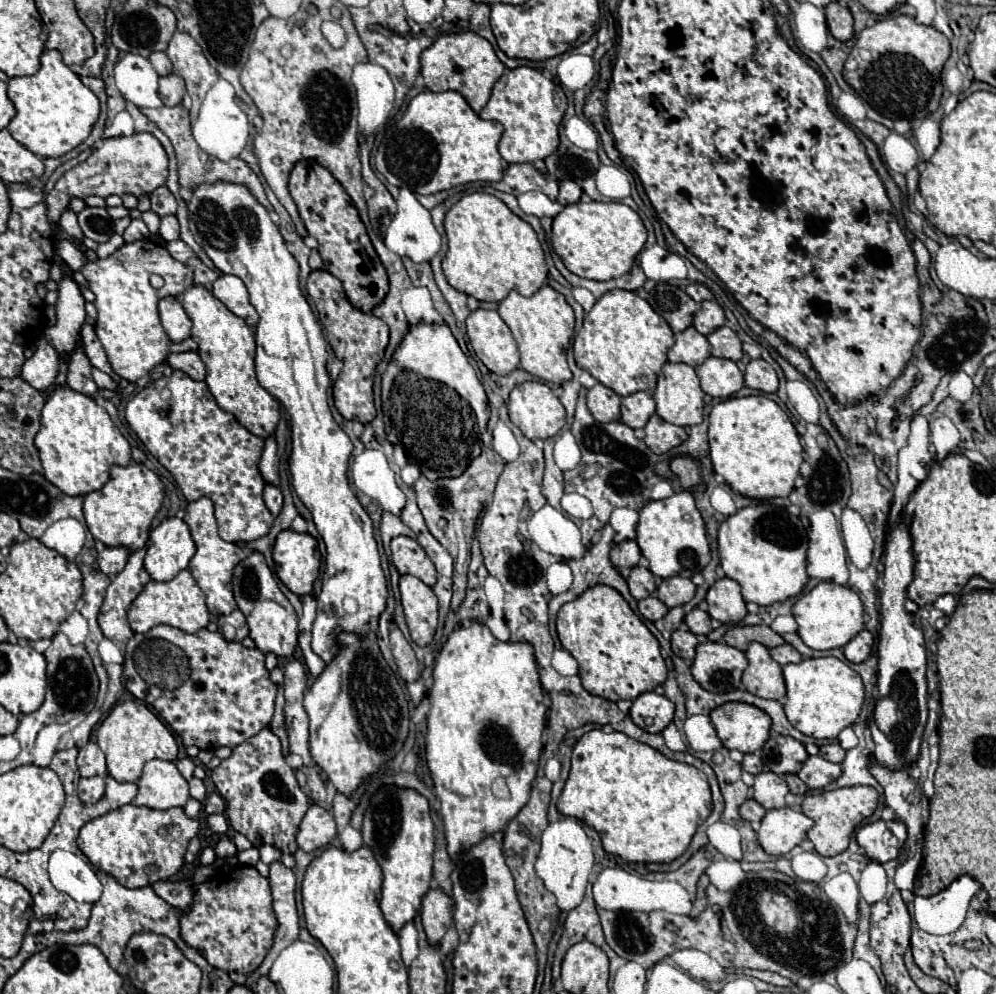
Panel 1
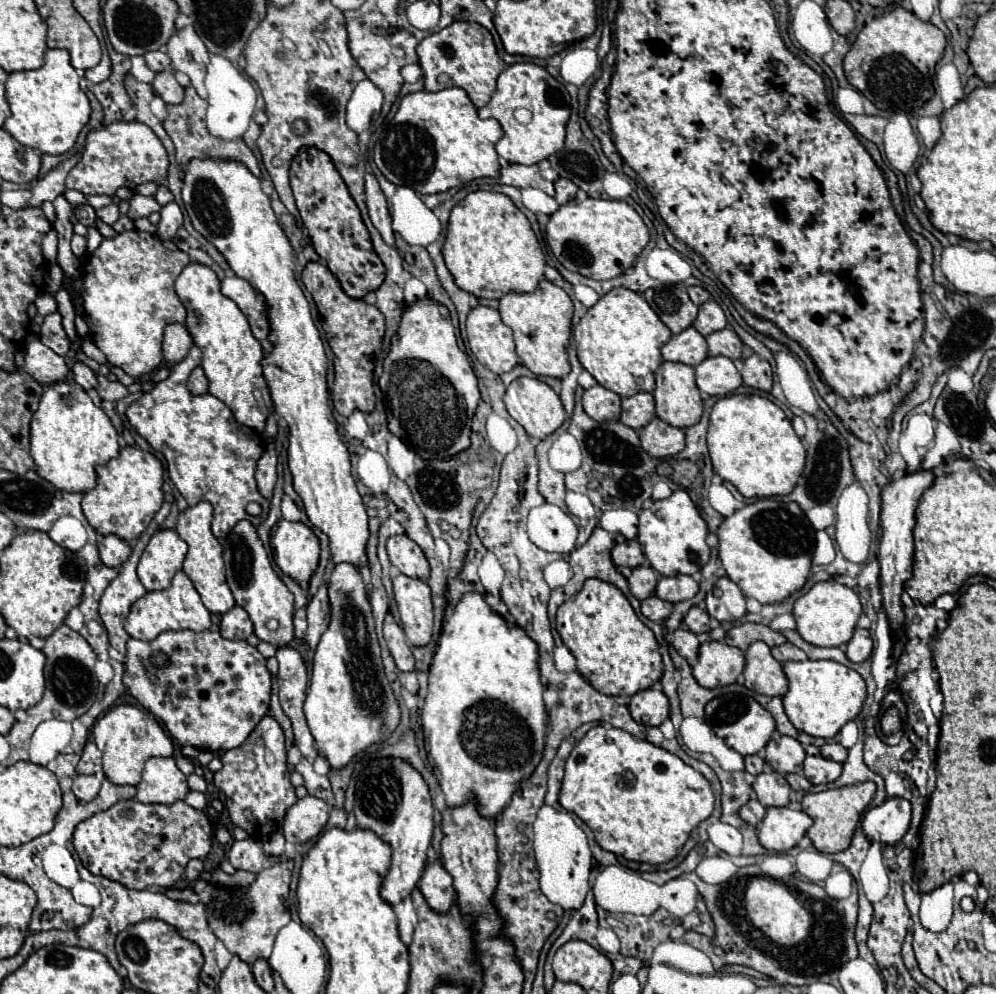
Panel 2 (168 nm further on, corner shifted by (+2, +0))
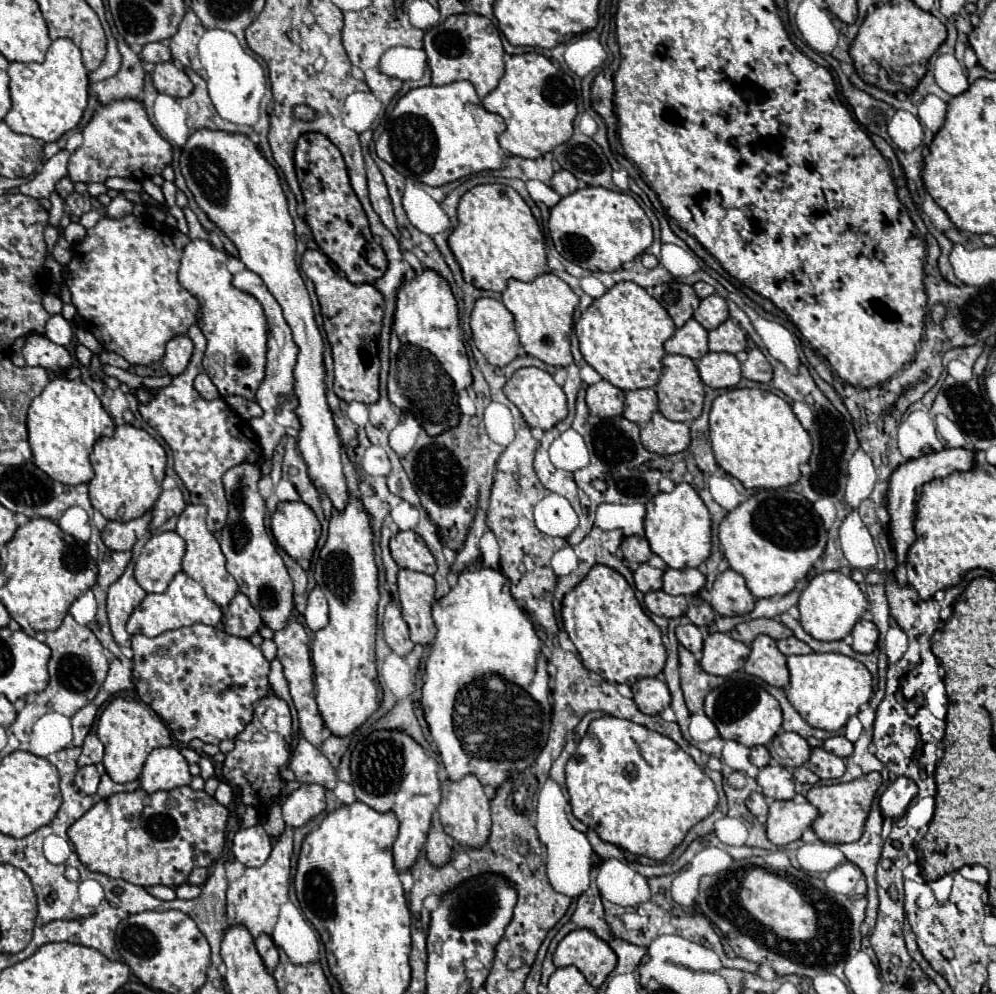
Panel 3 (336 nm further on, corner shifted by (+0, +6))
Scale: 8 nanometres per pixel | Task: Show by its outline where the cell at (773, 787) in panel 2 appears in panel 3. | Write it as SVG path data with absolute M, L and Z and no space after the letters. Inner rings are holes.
M769 764L769 766L761 768L757 782L761 786L761 792L767 798L791 800L795 796L795 778L787 768L783 768L779 764Z

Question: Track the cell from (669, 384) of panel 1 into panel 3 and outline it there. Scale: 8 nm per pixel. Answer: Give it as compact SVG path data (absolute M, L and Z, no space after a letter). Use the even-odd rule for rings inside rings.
M665 354L657 384L659 412L677 422L691 422L703 410L703 382L691 358Z

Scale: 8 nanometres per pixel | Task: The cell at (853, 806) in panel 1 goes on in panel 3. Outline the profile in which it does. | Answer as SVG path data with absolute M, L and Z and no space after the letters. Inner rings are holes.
M871 772L867 776L861 776L857 780L851 780L847 784L831 784L831 786L813 786L807 792L807 800L817 806L819 818L813 822L813 832L823 840L831 844L841 842L855 842L863 834L863 826L867 820L867 814L871 810L873 798L881 786L881 774Z

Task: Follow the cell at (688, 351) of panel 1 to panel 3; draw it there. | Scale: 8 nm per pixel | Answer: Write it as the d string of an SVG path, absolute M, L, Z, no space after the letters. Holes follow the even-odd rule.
M689 320L683 328L679 328L667 342L665 342L667 354L681 354L689 356L693 360L699 360L709 352L707 344L707 330L697 322Z

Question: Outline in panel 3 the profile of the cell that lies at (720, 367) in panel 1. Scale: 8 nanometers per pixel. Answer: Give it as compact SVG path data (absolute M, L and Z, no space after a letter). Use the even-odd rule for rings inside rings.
M709 352L697 362L701 380L711 388L733 388L741 380L741 364L733 354Z

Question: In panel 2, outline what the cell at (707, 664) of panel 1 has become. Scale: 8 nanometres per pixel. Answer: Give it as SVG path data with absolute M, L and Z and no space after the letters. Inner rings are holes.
M705 642L699 648L699 660L693 666L693 676L703 688L727 686L743 672L745 658L739 648L725 642Z

